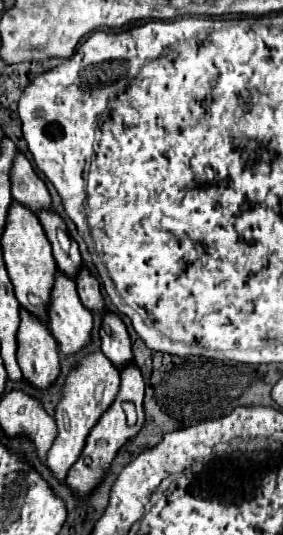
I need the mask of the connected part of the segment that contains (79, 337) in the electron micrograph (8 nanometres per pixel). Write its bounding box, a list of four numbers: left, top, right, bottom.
[48,270,92,354]

